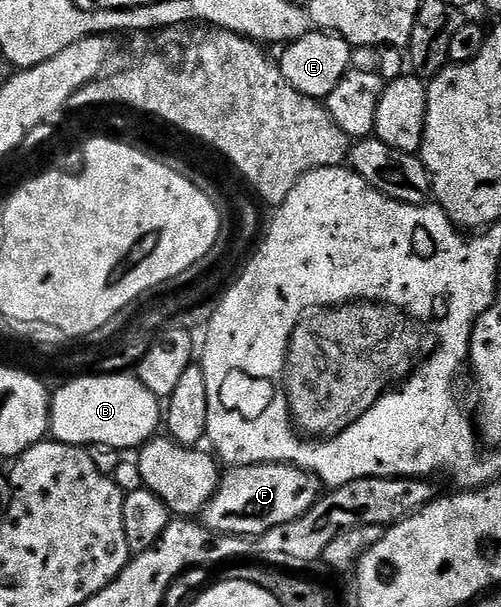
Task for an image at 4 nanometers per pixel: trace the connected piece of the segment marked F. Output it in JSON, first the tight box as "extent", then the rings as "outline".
{"extent":[202,462,322,536],"outline":[[[263,462],[253,466],[234,466],[220,475],[220,483],[214,496],[204,505],[202,521],[204,525],[225,536],[255,536],[278,528],[290,520],[298,520],[321,497],[322,486],[312,475],[286,462]]]}

